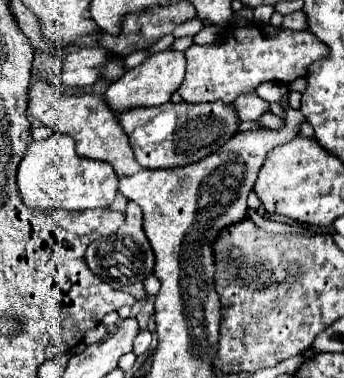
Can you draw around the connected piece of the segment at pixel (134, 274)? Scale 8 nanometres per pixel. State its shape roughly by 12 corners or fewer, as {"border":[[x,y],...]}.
{"border":[[142,210],[88,246],[86,264],[114,290],[146,298],[154,252]]}

